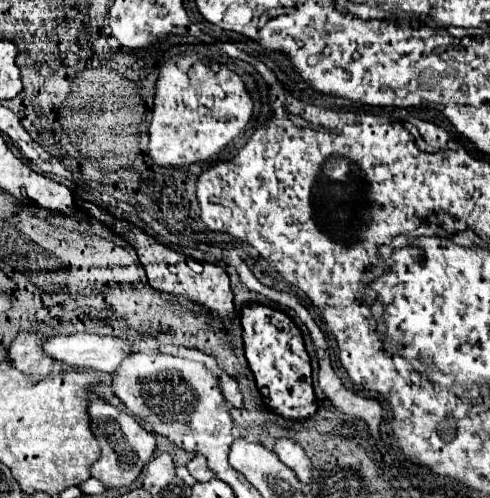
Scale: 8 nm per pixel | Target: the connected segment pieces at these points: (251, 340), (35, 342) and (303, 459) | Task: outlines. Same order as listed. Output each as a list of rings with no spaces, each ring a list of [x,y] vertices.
[[[262,304],[242,308],[242,338],[248,366],[254,374],[258,392],[264,406],[276,416],[290,420],[306,420],[318,412],[316,394],[312,388],[310,356],[304,348],[304,340],[294,322],[278,310]]]
[[[20,332],[8,350],[10,364],[34,380],[44,380],[52,370],[52,360],[40,352],[40,344],[48,336]]]
[[[278,440],[274,446],[274,452],[278,454],[280,460],[284,460],[284,464],[288,464],[296,472],[300,482],[310,482],[312,464],[304,454],[304,450],[294,440]]]

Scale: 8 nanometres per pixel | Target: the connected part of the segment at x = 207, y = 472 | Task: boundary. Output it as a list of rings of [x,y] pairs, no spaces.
[[[194,456],[194,458],[186,464],[186,468],[190,470],[190,474],[192,474],[198,482],[208,482],[208,480],[214,478],[212,470],[206,468],[206,460],[204,460],[202,456]]]

